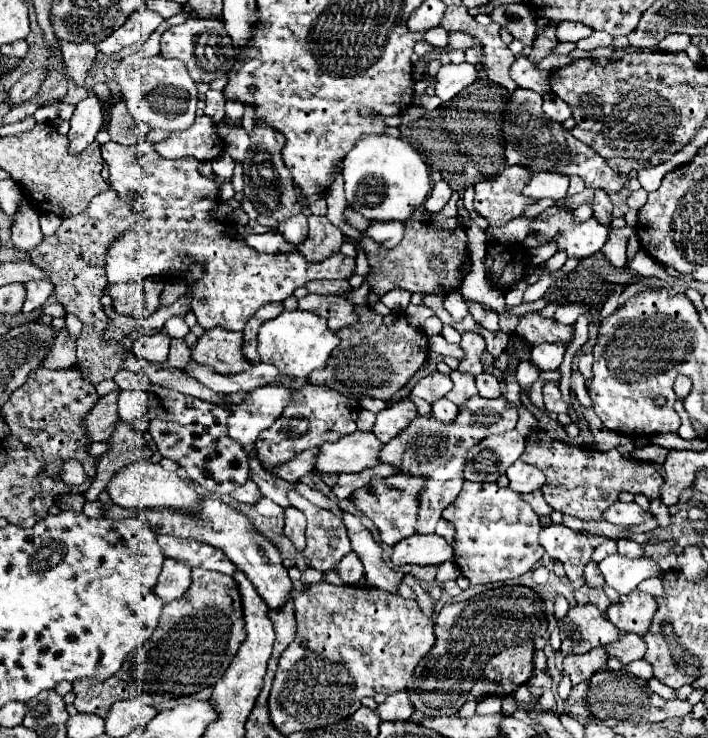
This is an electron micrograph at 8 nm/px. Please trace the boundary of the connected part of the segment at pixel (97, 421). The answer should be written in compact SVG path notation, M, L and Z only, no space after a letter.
M111 392L107 396L101 396L97 404L85 414L85 432L89 442L99 442L107 440L109 434L115 430L115 424L119 420L117 412L117 392Z

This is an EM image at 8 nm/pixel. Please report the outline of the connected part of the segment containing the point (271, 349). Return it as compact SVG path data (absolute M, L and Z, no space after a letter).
M301 310L283 312L277 318L263 322L257 334L257 350L261 362L273 364L275 368L279 368L281 374L299 380L307 380L313 370L325 368L325 362L335 346L337 346L337 336L327 328L325 318L317 318L317 314Z

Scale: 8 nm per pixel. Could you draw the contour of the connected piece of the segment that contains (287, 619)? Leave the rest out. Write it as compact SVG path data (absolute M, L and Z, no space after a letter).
M289 594L287 602L285 602L281 608L277 608L277 610L271 608L271 610L269 610L269 618L271 618L273 630L275 630L275 634L277 634L275 648L273 648L273 656L271 656L269 662L277 662L279 656L281 656L281 652L283 652L283 650L293 642L293 638L295 638L295 628L297 628L297 624L295 624L295 616L293 616L293 598L291 598L291 594Z

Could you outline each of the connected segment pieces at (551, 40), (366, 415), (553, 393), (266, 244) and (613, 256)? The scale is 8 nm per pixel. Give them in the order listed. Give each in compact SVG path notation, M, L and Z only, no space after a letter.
M549 28L545 32L541 32L535 40L535 46L531 50L531 62L539 64L545 56L549 56L553 52L553 48L559 44L557 40L557 34L555 34L555 28Z
M363 410L359 420L357 420L357 428L363 430L363 432L369 432L373 428L373 424L375 424L375 414L369 412L369 410Z
M547 382L542 389L542 394L543 400L545 400L545 410L549 410L553 414L567 412L567 404L561 398L561 390L559 390L557 382Z
M271 232L269 234L249 234L245 238L245 242L259 252L269 252L269 254L295 252L295 246L289 244L279 232L275 232L275 234L271 234Z
M621 228L621 230L609 230L609 236L607 236L607 242L605 246L601 248L601 252L605 254L605 258L615 266L615 268L623 268L625 262L627 262L627 242L629 238L633 236L633 228Z

